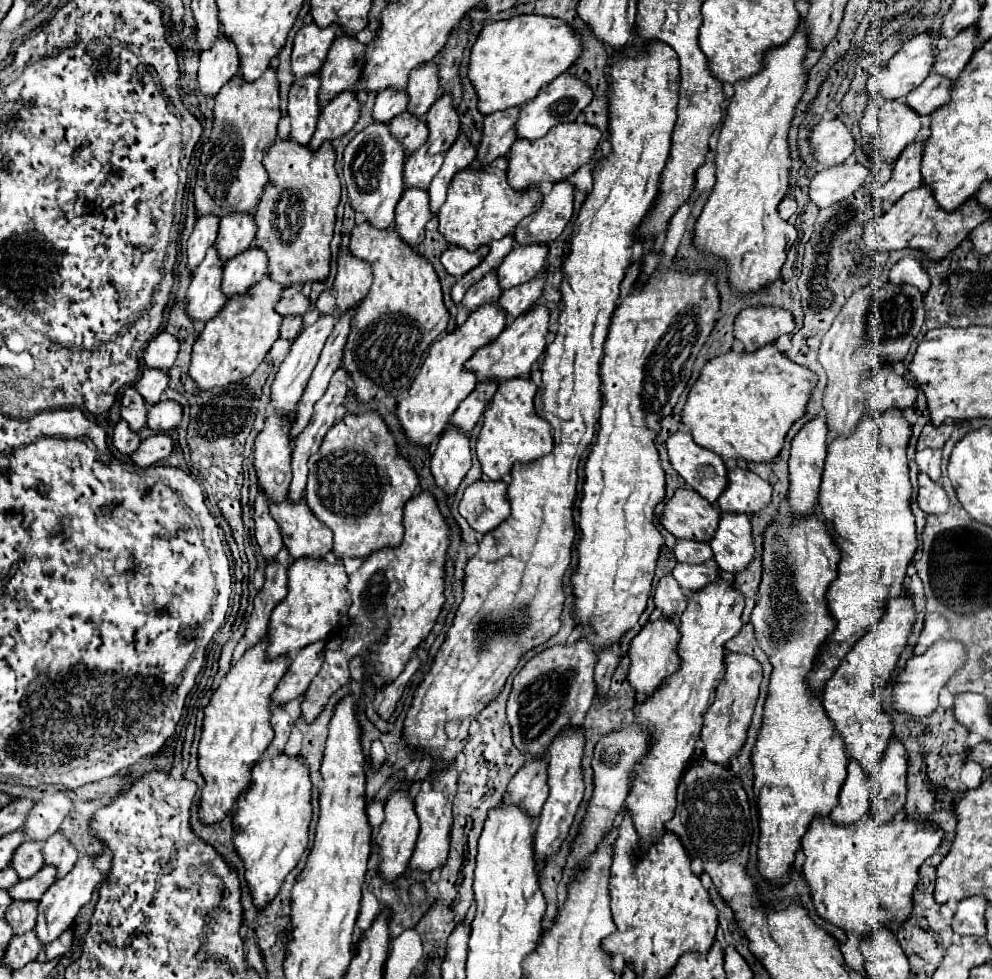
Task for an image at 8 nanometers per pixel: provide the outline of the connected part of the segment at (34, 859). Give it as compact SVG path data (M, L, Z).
M24 841L14 851L14 857L10 861L10 867L18 873L20 879L28 879L28 877L36 875L44 867L40 845L34 843L34 841Z

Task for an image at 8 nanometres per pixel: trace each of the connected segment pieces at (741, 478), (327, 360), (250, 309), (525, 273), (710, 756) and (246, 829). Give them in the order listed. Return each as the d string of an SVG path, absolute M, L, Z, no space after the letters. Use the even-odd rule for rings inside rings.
M732 469L728 473L728 487L718 499L724 513L744 513L752 517L772 501L772 487L752 471Z
M354 311L342 315L336 321L334 331L328 337L328 341L326 341L326 345L324 345L324 349L320 353L320 359L318 359L318 363L316 363L316 367L312 371L306 393L302 395L302 401L296 407L294 425L290 429L290 441L294 441L298 437L298 433L302 433L302 429L308 425L314 403L324 395L334 371L342 365L342 349L346 345L346 337L348 337L348 331L350 331L352 317L354 317Z
M268 275L250 289L248 297L234 297L230 299L224 309L206 323L204 331L194 343L192 351L192 363L188 375L198 383L200 391L212 389L212 387L224 387L230 383L236 383L256 371L256 367L264 361L266 353L270 351L272 343L278 339L278 329L282 339L296 339L302 331L302 317L300 315L278 315L274 311L274 301L282 297L284 287L274 283ZM282 321L282 325L280 325Z
M546 245L512 249L498 267L498 285L502 285L502 291L534 279L536 273L544 267L546 257L548 257Z
M726 653L724 667L726 667L726 673L720 685L716 687L716 699L708 707L704 715L704 727L702 727L704 757L718 765L728 765L728 759L742 749L746 741L746 731L750 727L750 719L754 713L754 705L758 699L758 687L762 681L762 667L750 655Z
M280 753L278 757L260 759L252 769L252 783L240 795L234 813L234 851L244 863L244 877L252 903L264 909L280 891L284 877L296 867L300 855L308 847L308 825L312 819L312 783L308 767L298 757Z

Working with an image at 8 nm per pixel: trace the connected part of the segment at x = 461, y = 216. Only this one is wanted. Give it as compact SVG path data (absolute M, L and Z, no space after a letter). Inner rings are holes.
M504 157L492 161L484 169L468 167L464 171L460 171L454 177L454 181L450 183L446 203L442 205L442 209L438 213L438 223L440 223L438 231L446 237L446 241L450 245L456 245L456 247L448 247L442 253L440 259L442 259L444 269L450 275L454 275L456 279L460 279L468 271L472 271L490 251L488 243L510 235L524 217L528 217L530 213L534 213L538 209L540 201L542 201L542 195L536 187L528 189L526 193L518 193L508 185ZM480 245L482 245L482 249L478 249ZM470 251L474 251L474 253L470 253Z

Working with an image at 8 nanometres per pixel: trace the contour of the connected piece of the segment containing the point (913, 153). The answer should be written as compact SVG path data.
M916 141L904 149L904 153L894 163L890 181L872 193L872 197L876 201L880 201L880 203L898 201L904 193L918 189L922 185L922 177L920 177L922 145L924 145L922 141Z

